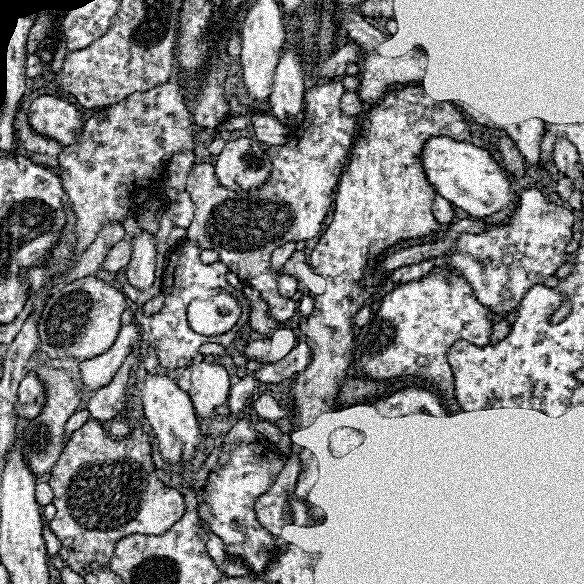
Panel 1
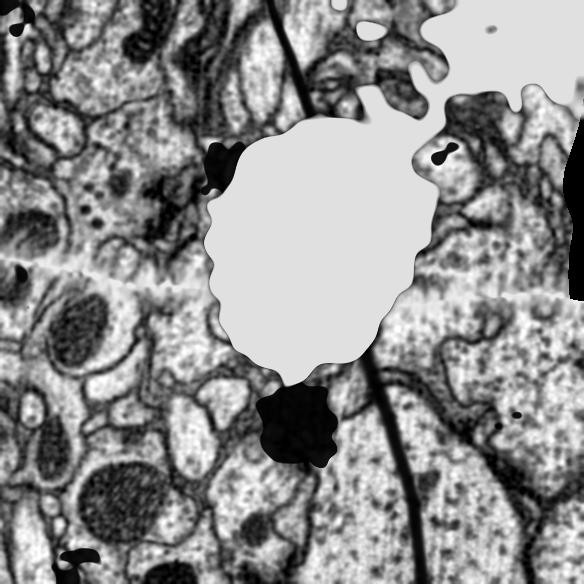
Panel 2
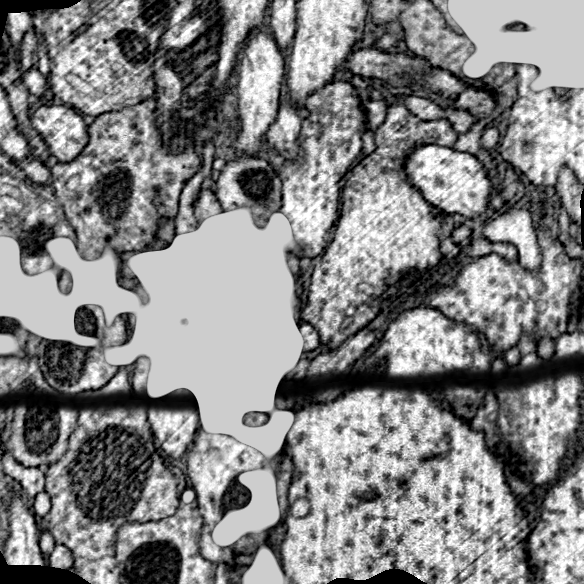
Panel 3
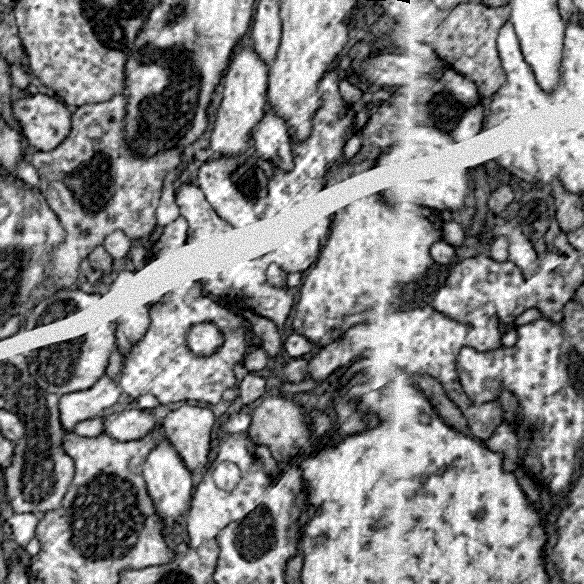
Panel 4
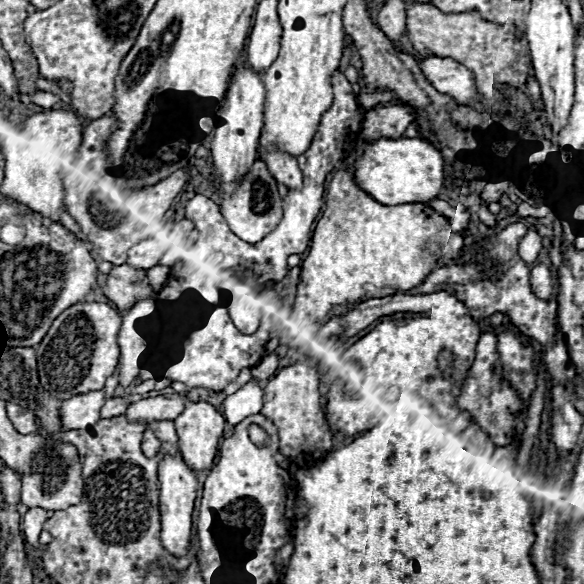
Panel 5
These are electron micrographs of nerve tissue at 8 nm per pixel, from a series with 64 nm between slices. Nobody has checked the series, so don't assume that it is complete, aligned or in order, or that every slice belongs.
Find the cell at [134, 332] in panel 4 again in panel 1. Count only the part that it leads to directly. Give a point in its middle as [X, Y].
[141, 269]

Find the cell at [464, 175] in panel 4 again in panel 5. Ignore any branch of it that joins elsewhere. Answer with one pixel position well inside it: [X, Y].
[399, 171]

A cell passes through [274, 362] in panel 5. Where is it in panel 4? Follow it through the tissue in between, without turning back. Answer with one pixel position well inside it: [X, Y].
[251, 387]

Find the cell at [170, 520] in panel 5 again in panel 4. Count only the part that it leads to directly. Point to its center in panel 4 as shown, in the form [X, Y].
[169, 481]

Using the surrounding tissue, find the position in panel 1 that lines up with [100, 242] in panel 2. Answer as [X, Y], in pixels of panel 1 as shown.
[99, 233]

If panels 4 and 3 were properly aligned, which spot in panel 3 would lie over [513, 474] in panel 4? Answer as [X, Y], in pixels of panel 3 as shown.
[496, 459]

